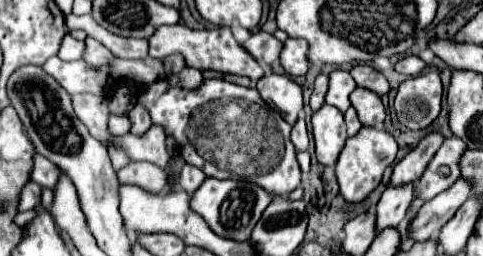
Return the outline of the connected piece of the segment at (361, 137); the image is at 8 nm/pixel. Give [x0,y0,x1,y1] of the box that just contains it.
[335,126,397,202]

